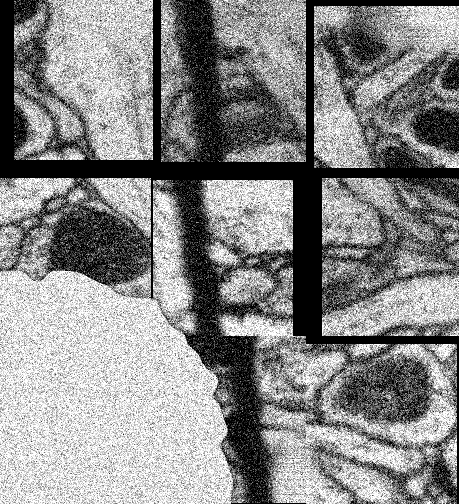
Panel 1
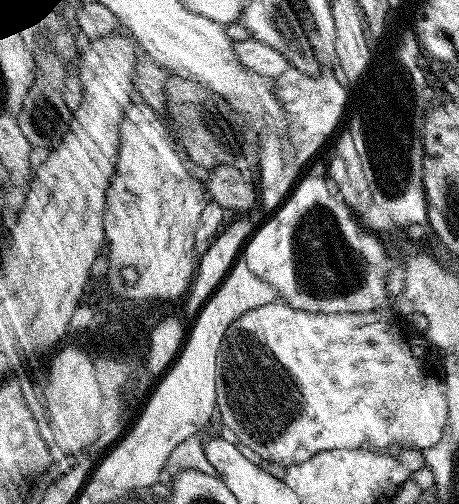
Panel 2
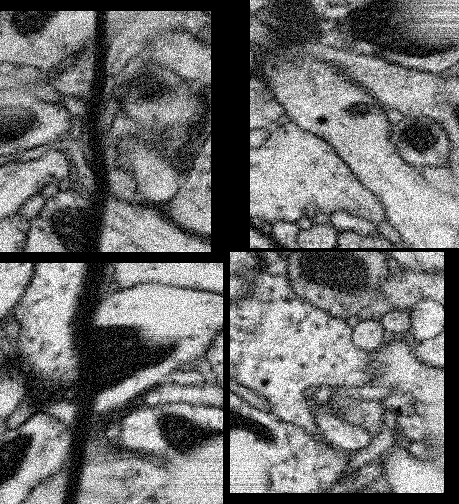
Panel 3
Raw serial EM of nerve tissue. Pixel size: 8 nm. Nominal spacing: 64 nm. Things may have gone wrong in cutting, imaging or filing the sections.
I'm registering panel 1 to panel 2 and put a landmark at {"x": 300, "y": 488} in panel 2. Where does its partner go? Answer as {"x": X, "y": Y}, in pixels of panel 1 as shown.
{"x": 5, "y": 230}

